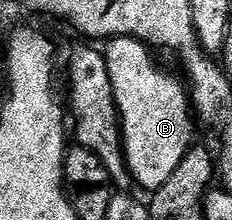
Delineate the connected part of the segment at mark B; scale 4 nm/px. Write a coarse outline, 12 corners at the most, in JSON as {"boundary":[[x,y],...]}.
{"boundary":[[134,37],[103,54],[133,182],[155,191],[193,144],[190,94]]}

